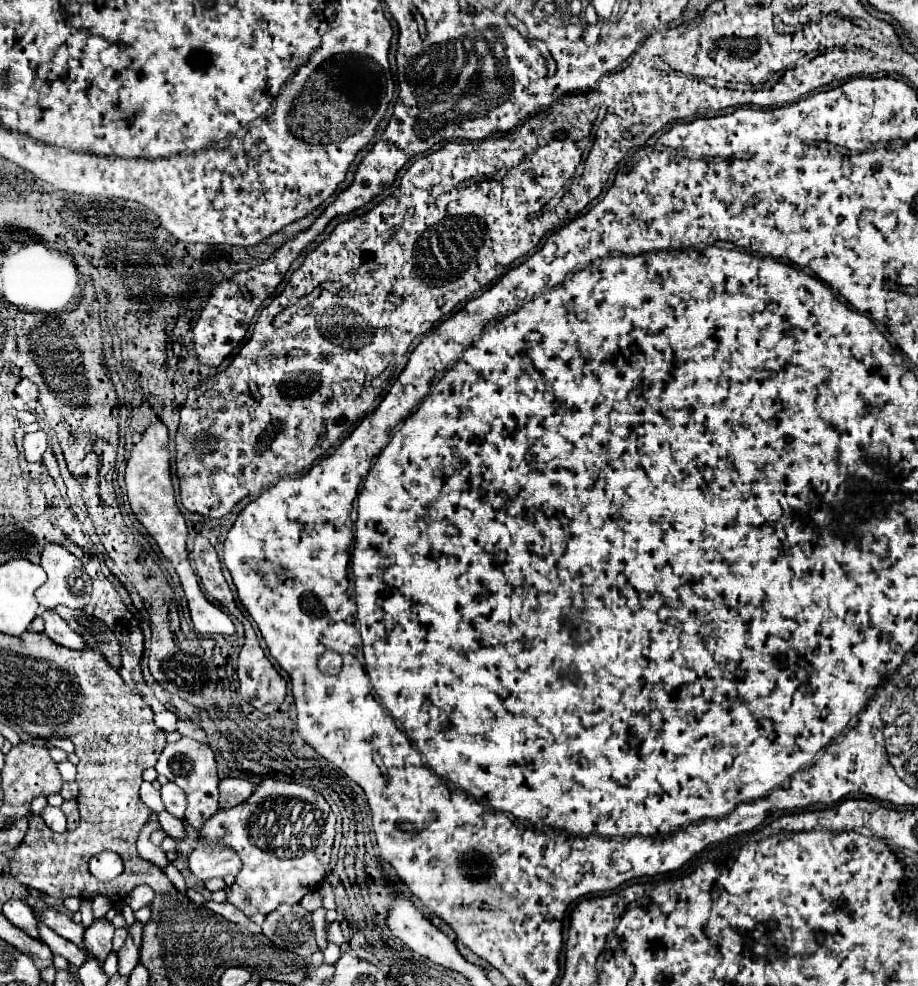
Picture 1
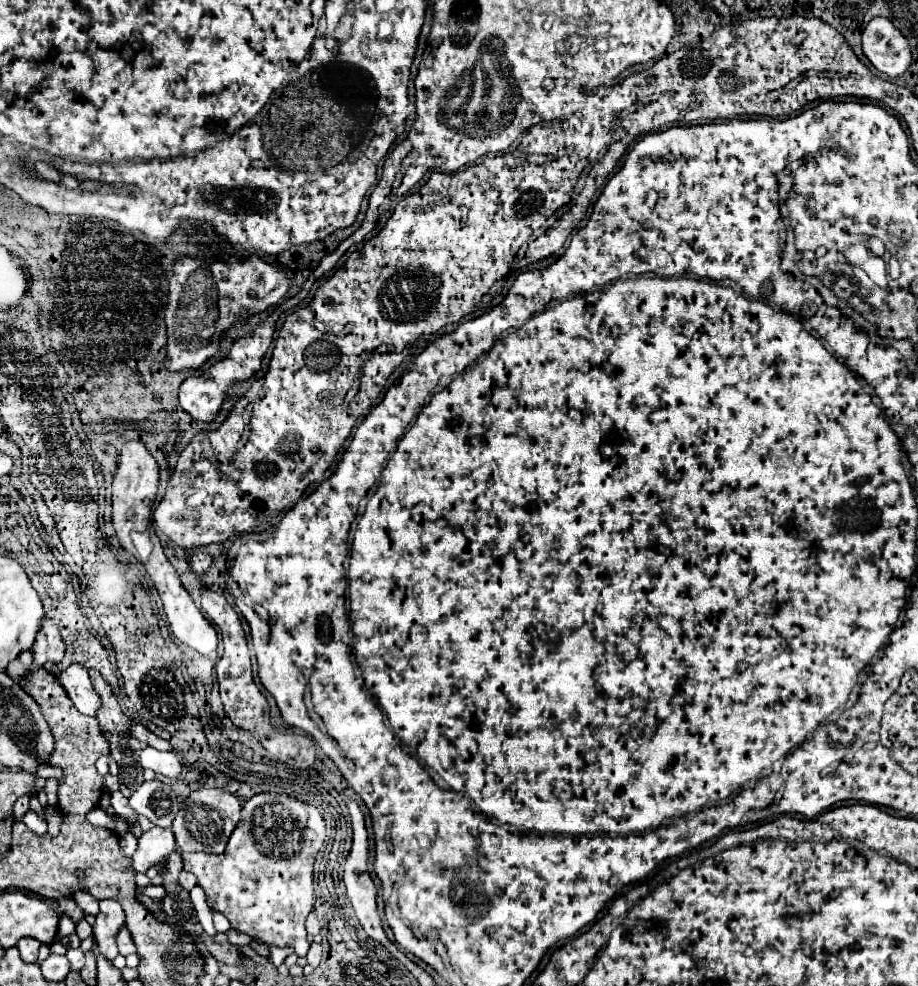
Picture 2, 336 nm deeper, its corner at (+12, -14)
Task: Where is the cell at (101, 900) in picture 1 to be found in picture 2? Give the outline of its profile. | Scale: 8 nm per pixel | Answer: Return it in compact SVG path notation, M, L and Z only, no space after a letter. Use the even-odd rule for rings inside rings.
M71 948L71 950L67 950L67 958L69 958L69 962L71 962L71 968L73 970L81 970L83 968L83 960L85 960L85 954L81 952L81 948Z

